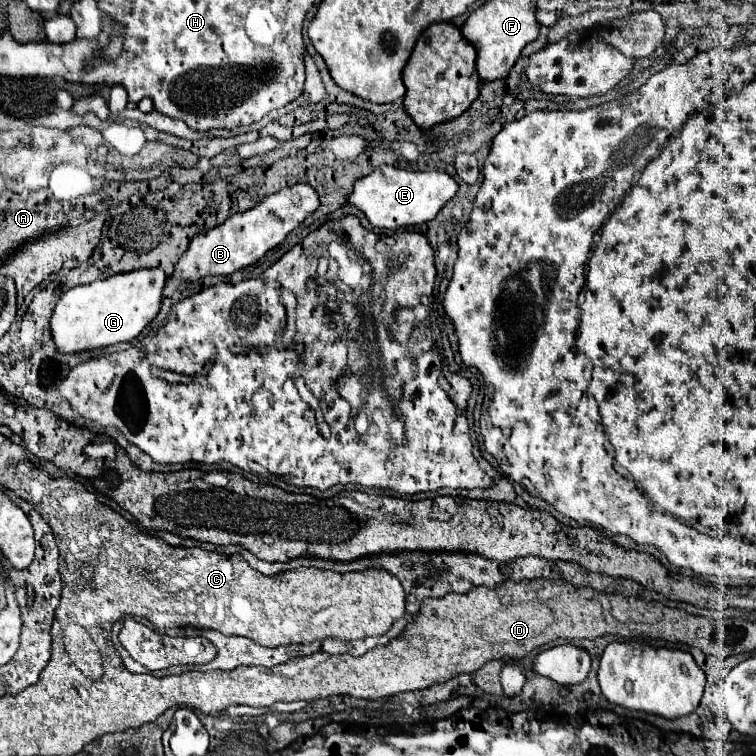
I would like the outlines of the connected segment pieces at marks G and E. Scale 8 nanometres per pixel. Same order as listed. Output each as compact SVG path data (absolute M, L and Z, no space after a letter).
M137 269L69 289L51 315L51 339L59 355L75 355L133 341L159 313L167 275L161 269Z
M381 165L373 173L355 181L347 203L361 209L369 223L379 229L399 229L431 221L441 207L457 193L457 181L445 171L407 171L401 167Z

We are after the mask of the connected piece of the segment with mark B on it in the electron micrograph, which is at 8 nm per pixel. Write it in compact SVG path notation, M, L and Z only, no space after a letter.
M293 185L285 191L265 197L257 207L231 215L225 223L199 233L191 239L185 255L175 265L175 271L169 279L177 281L197 281L207 275L233 275L235 271L259 261L269 249L277 247L299 223L303 223L319 207L319 197L309 185Z

